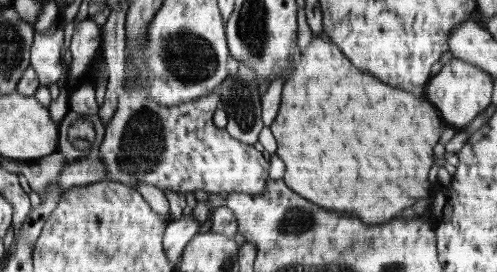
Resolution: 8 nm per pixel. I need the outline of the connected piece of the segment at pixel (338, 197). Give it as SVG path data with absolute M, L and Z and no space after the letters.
M315 36L285 80L281 107L270 129L277 142L275 153L287 167L283 181L294 192L318 207L351 213L367 225L381 225L392 218L400 218L403 209L413 208L418 201L426 199L434 204L439 198L438 183L433 173L429 177L429 171L433 167L433 147L444 126L436 107L425 97L417 99L409 91L381 83L353 66L339 46Z

